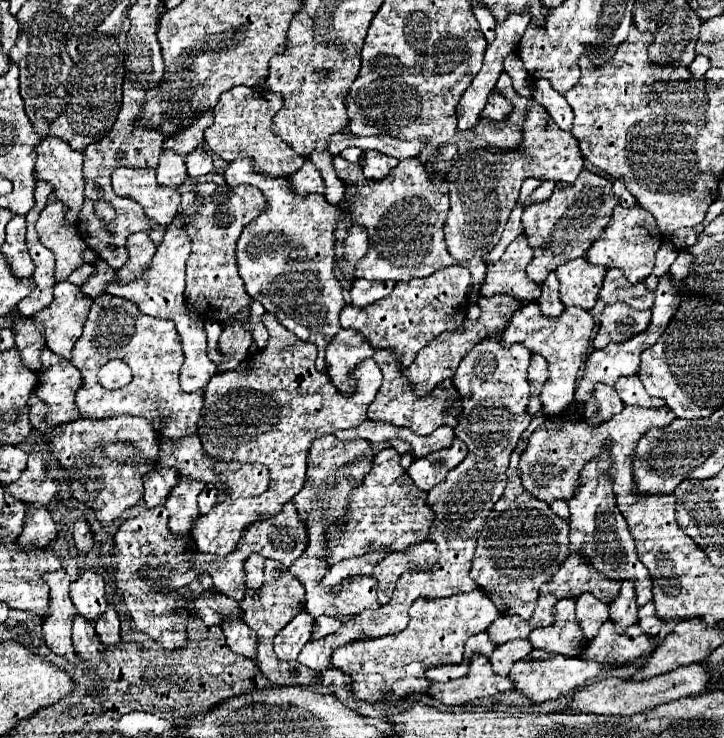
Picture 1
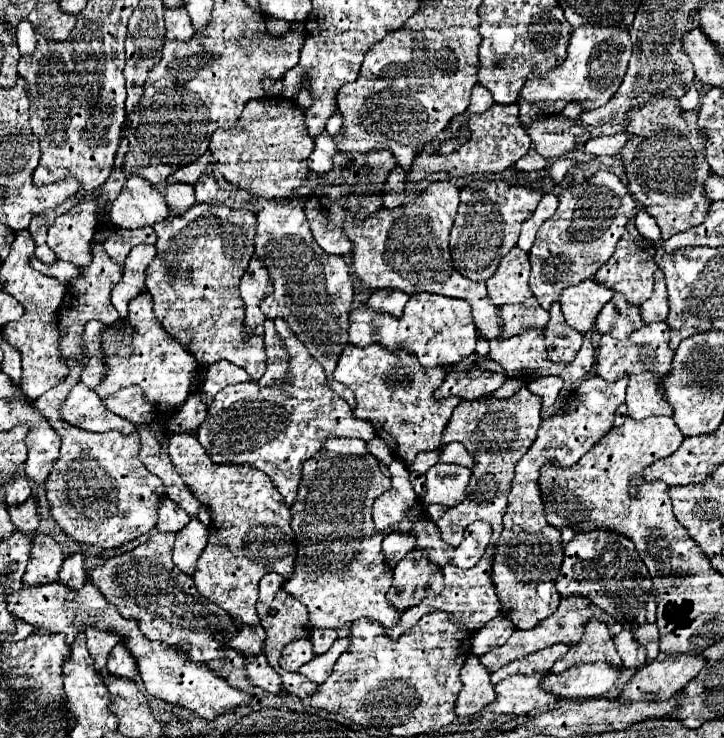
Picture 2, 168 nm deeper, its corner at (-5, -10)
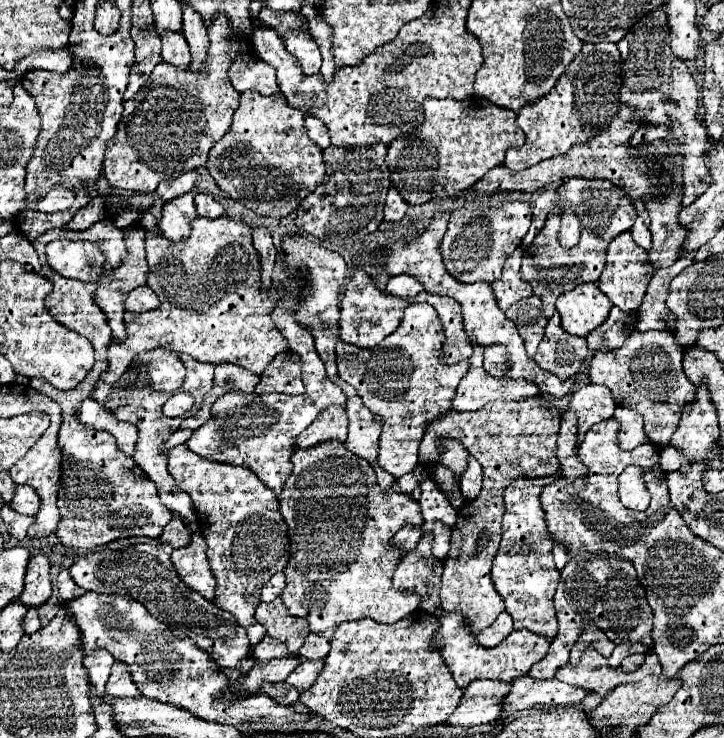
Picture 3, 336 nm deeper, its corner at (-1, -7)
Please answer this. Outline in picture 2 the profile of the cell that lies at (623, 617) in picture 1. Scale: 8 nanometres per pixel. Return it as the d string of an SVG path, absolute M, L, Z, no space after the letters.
M623 628L615 636L615 646L625 668L639 668L647 662L645 648L633 638L633 628Z

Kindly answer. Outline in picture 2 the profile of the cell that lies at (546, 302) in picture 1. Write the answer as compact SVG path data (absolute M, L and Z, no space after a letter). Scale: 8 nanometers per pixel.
M555 302L549 312L551 312L551 320L545 328L545 344L549 358L553 362L571 362L581 348L583 334L575 332L569 324L565 324L559 302Z

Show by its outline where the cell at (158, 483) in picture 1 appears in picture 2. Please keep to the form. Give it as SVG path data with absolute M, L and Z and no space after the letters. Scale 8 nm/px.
M163 496L159 500L159 518L155 526L159 532L179 532L187 522L187 512L183 512L183 508L179 508L171 498Z

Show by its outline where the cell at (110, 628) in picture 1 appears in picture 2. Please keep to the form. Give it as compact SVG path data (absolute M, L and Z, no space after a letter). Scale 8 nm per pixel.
M119 642L111 650L111 656L107 660L107 670L111 674L115 674L115 676L123 676L123 678L133 680L133 676L135 676L135 660L131 660L131 654L127 652L123 642Z

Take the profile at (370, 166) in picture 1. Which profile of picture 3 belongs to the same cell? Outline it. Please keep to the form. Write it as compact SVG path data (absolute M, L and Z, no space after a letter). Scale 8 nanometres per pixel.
M391 187L387 193L387 201L385 201L385 221L397 223L407 215L409 205L399 197L399 193Z

